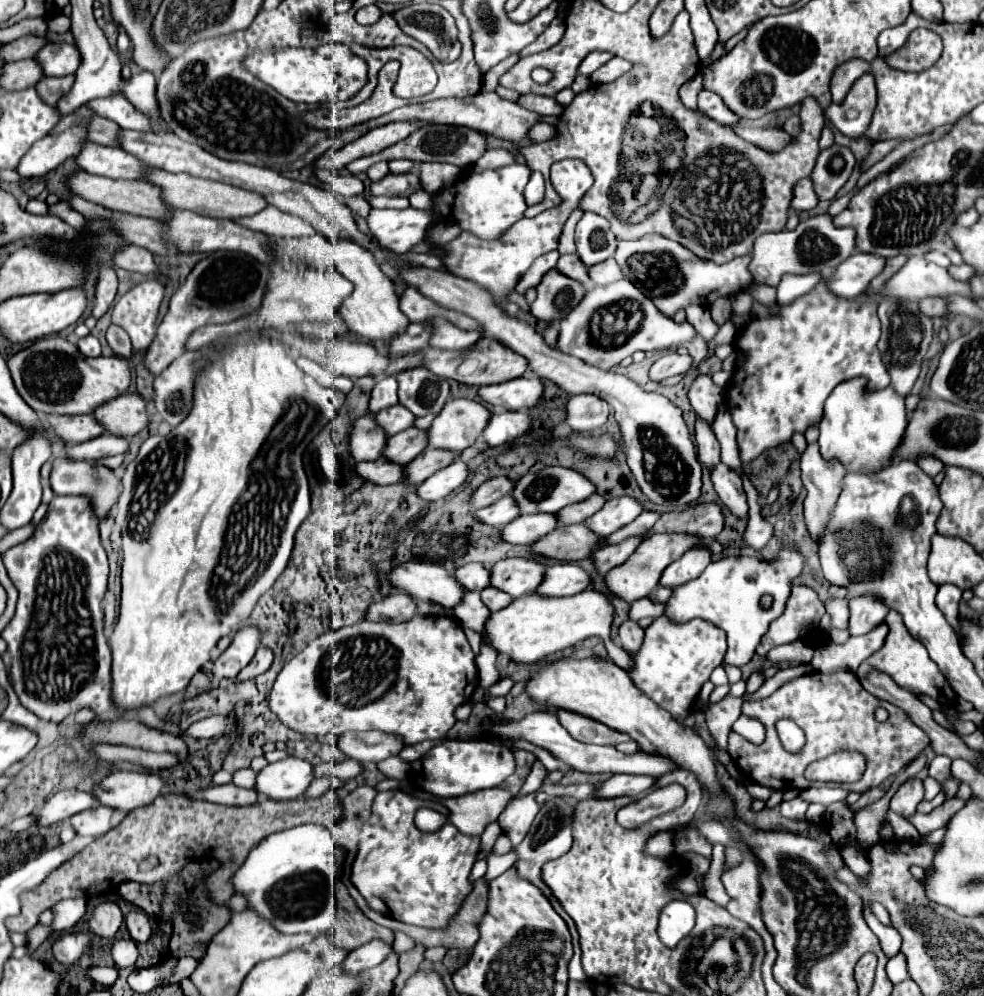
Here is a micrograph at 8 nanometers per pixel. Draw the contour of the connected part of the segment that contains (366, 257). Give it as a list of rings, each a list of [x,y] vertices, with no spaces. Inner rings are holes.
[[[323,235],[301,237],[301,239],[285,239],[283,257],[289,257],[291,261],[305,261],[307,259],[307,263],[309,265],[313,263],[313,267],[333,265],[333,267],[337,267],[337,271],[345,279],[349,279],[355,285],[353,293],[341,305],[341,317],[343,317],[349,333],[357,333],[359,337],[363,337],[367,341],[389,343],[393,337],[405,333],[405,329],[409,327],[411,321],[399,309],[399,297],[395,295],[393,281],[381,273],[373,255],[367,249],[363,249],[361,245],[357,245],[355,241],[345,239],[345,241],[335,243],[335,241],[329,241]]]

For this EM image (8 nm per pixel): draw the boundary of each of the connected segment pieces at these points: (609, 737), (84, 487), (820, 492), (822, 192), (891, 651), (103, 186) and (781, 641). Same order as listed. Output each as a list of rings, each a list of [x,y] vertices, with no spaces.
[[[557,709],[557,717],[561,725],[569,731],[569,735],[581,743],[593,743],[593,745],[617,745],[623,741],[629,741],[627,735],[609,729],[607,725],[573,711]]]
[[[55,459],[51,473],[55,495],[89,495],[99,519],[103,519],[121,495],[119,479],[107,467],[95,467],[91,461]]]
[[[807,443],[807,449],[801,455],[801,479],[807,489],[805,497],[805,523],[811,533],[811,537],[819,537],[825,529],[825,521],[829,521],[829,511],[833,509],[839,493],[841,493],[841,481],[845,477],[845,467],[837,463],[837,459],[823,459],[819,453],[819,443]]]
[[[833,145],[819,153],[817,165],[813,169],[813,185],[819,199],[833,199],[837,191],[847,183],[853,167],[857,165],[849,147]]]
[[[889,611],[885,617],[885,623],[889,625],[889,635],[885,639],[885,645],[875,651],[869,659],[865,659],[865,663],[861,665],[861,669],[857,671],[859,677],[867,675],[869,669],[879,669],[887,675],[891,675],[895,679],[897,685],[901,685],[903,689],[909,689],[913,693],[925,693],[925,695],[933,695],[933,699],[943,699],[949,693],[949,683],[945,681],[945,677],[939,673],[937,665],[931,661],[931,657],[927,655],[925,647],[921,641],[913,639],[913,635],[909,635],[907,627],[903,625],[903,619],[897,611]]]
[[[75,171],[75,173],[65,177],[65,185],[71,189],[73,195],[79,195],[85,201],[103,205],[103,207],[107,207],[111,211],[123,211],[123,213],[131,213],[131,215],[143,215],[143,217],[151,217],[151,219],[161,219],[165,215],[165,211],[171,209],[167,203],[161,201],[159,189],[149,185],[149,183],[145,183],[145,181],[109,179],[109,177],[89,175],[87,171]]]
[[[795,585],[791,589],[791,595],[787,599],[787,607],[781,617],[777,617],[769,631],[761,637],[761,643],[757,645],[757,655],[767,655],[775,645],[785,645],[797,639],[801,627],[805,623],[815,623],[819,617],[823,617],[825,607],[819,601],[817,593],[807,585]]]

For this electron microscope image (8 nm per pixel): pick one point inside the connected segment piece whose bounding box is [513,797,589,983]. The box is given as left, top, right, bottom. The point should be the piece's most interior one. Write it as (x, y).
(550, 837)

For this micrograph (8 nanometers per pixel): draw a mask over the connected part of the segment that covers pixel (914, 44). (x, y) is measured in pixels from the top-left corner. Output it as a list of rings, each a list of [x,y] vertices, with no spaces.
[[[915,29],[904,47],[889,55],[885,61],[897,71],[925,71],[941,57],[941,37],[929,29]]]

